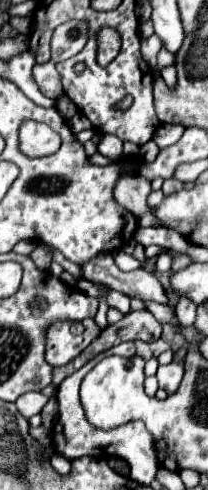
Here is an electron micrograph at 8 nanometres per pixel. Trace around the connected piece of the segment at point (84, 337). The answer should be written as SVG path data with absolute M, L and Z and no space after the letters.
M83 319L81 325L83 325L81 335L71 333L71 321L59 321L51 329L47 329L45 335L47 363L51 363L53 367L69 363L79 355L79 351L83 351L101 333L101 329L93 319Z

